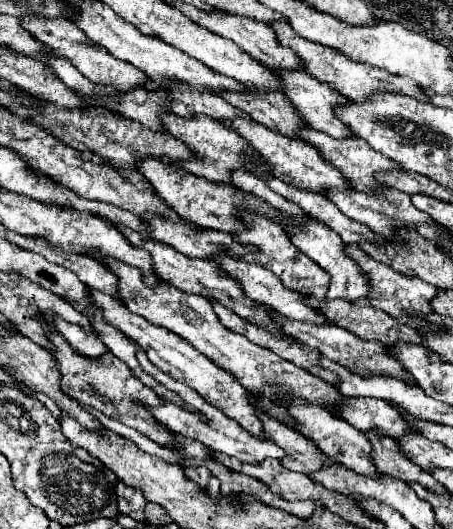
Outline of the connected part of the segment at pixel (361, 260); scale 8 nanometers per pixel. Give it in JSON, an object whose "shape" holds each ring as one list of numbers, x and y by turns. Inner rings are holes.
{"shape":[[345,243,345,255,349,255,349,259,353,259,355,263,361,265,361,271,365,271,365,275,369,275,369,283,373,283,373,295,369,295,369,303,375,309,381,309,385,313,389,313,391,317,395,317,399,323,407,323,411,327,419,327,419,319,417,317,409,317,405,311,413,309,413,311,433,311,431,305,427,303,429,299,435,297,435,287,425,283,423,279,417,277,409,277,409,275,401,275,397,271,393,271,389,265,379,263,375,259,371,259,369,255,365,255,365,251,361,251,361,247,357,243]]}

